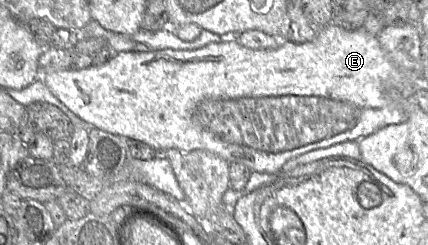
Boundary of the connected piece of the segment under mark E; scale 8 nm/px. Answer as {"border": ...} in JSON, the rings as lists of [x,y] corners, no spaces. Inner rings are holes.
{"border":[[[333,23],[323,26],[319,35],[312,41],[304,43],[284,41],[281,46],[275,49],[252,50],[242,46],[235,38],[224,38],[219,42],[210,43],[195,50],[163,49],[149,52],[114,53],[112,58],[103,65],[91,65],[82,70],[66,69],[43,72],[41,79],[56,98],[94,128],[113,135],[142,141],[157,153],[164,153],[169,149],[205,150],[222,157],[227,162],[243,163],[252,172],[280,173],[284,163],[301,154],[346,141],[358,142],[361,138],[385,126],[405,121],[403,110],[395,105],[386,94],[387,88],[403,84],[403,72],[388,59],[380,46],[378,37],[363,29],[347,31]]]}

